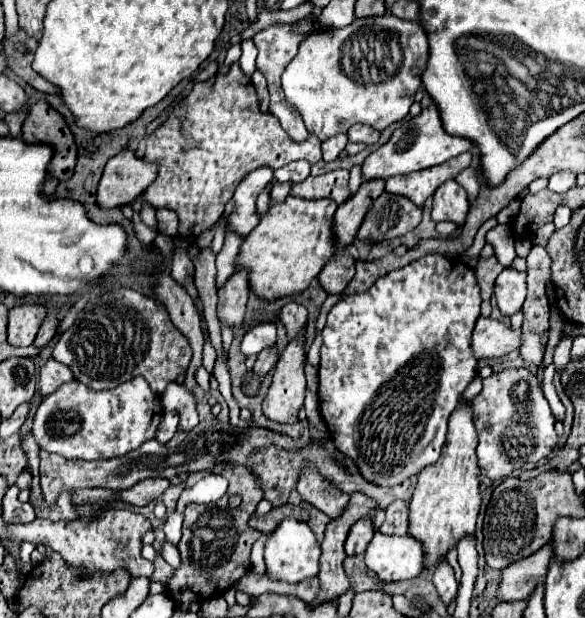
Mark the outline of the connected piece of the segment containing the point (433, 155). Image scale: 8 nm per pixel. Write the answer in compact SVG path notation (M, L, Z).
M431 105L431 107L423 109L423 113L419 117L413 117L409 123L395 129L391 139L363 161L361 177L363 177L363 181L373 181L373 179L389 179L395 175L429 169L429 167L441 165L465 151L473 151L473 143L463 137L447 135L439 121L439 113L437 113L435 105Z

